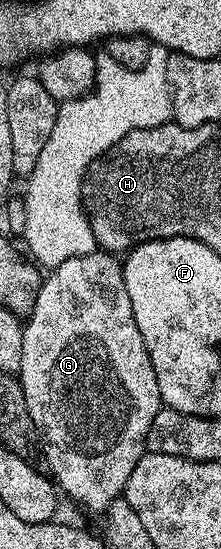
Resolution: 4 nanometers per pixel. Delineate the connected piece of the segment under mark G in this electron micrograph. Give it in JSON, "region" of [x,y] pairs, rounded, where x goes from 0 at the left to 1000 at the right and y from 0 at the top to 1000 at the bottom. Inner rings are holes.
{"region":[[[439,459],[353,466],[335,474],[299,474],[276,485],[249,486],[213,508],[186,512],[181,530],[163,536],[163,552],[140,557],[136,570],[104,588],[109,610],[100,612],[100,663],[81,676],[81,690],[113,716],[136,758],[163,774],[176,803],[199,809],[199,834],[217,840],[213,854],[244,872],[249,883],[290,893],[362,922],[385,922],[416,936],[466,938],[502,931],[511,914],[566,898],[588,860],[624,845],[624,838],[661,825],[661,800],[670,783],[697,772],[697,758],[733,743],[724,709],[706,679],[688,668],[688,652],[670,647],[661,627],[624,605],[624,590],[606,583],[606,568],[588,554],[588,539],[570,532],[561,494],[538,475],[520,477],[511,464],[489,459]]]}

